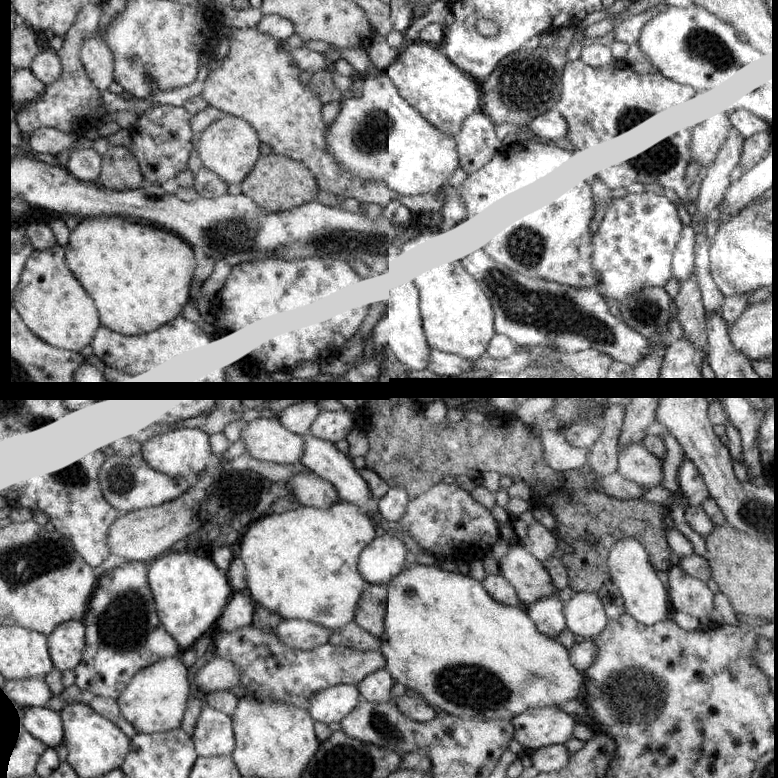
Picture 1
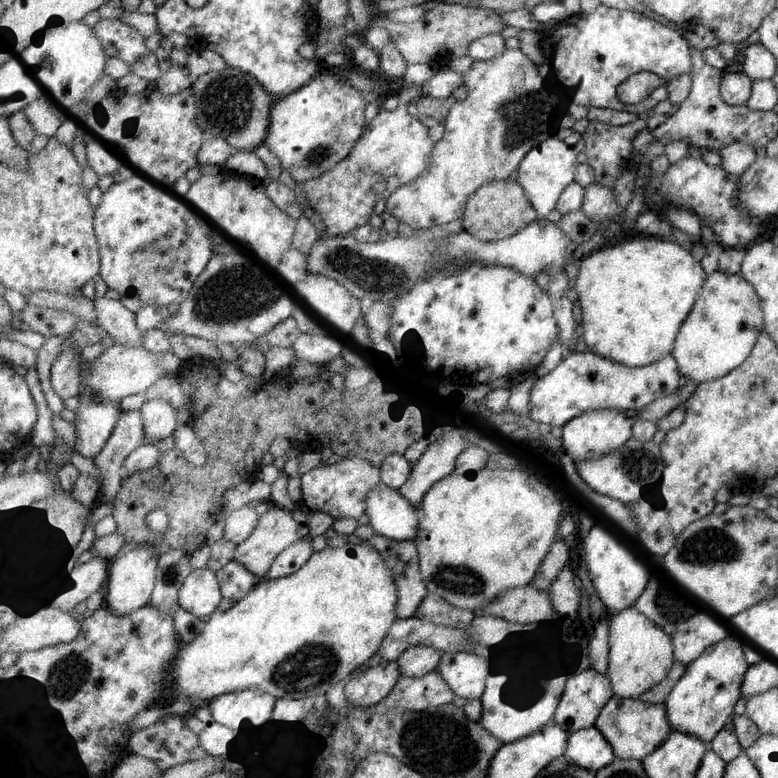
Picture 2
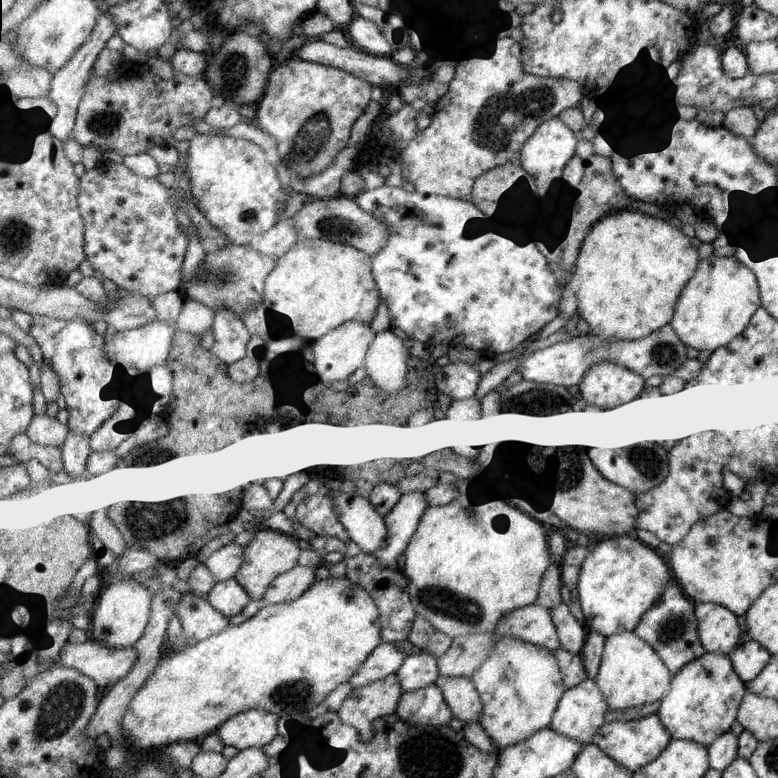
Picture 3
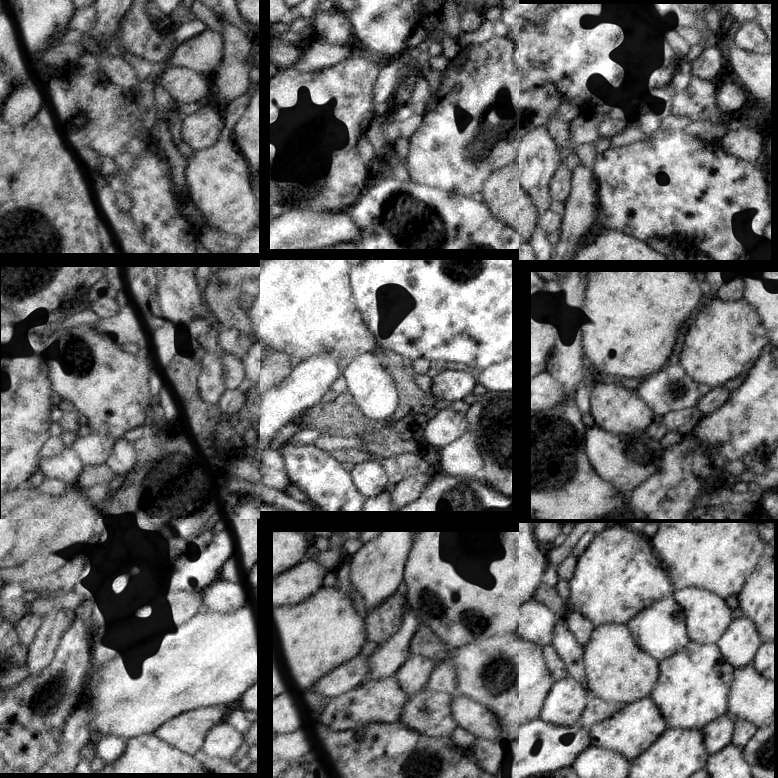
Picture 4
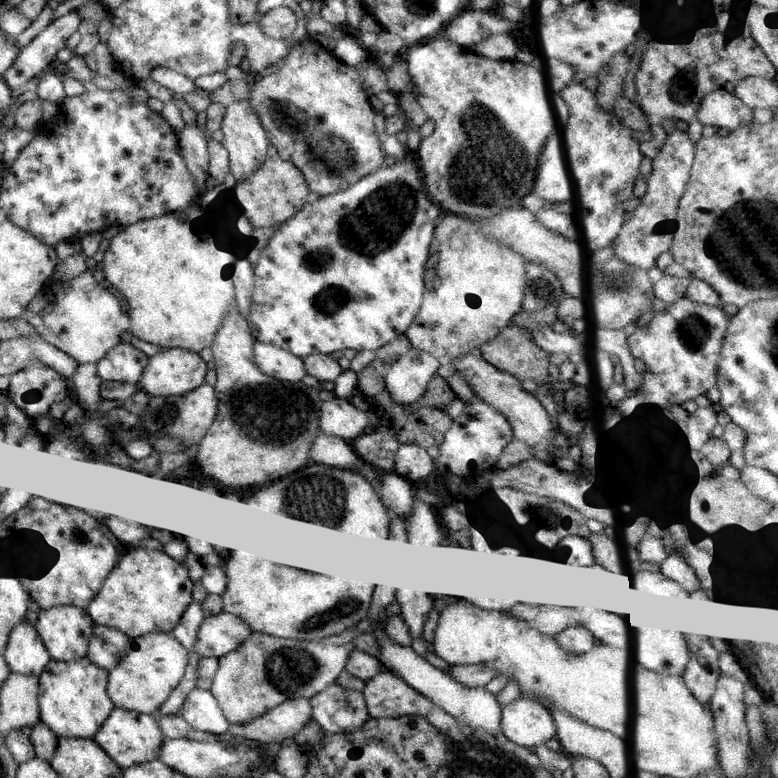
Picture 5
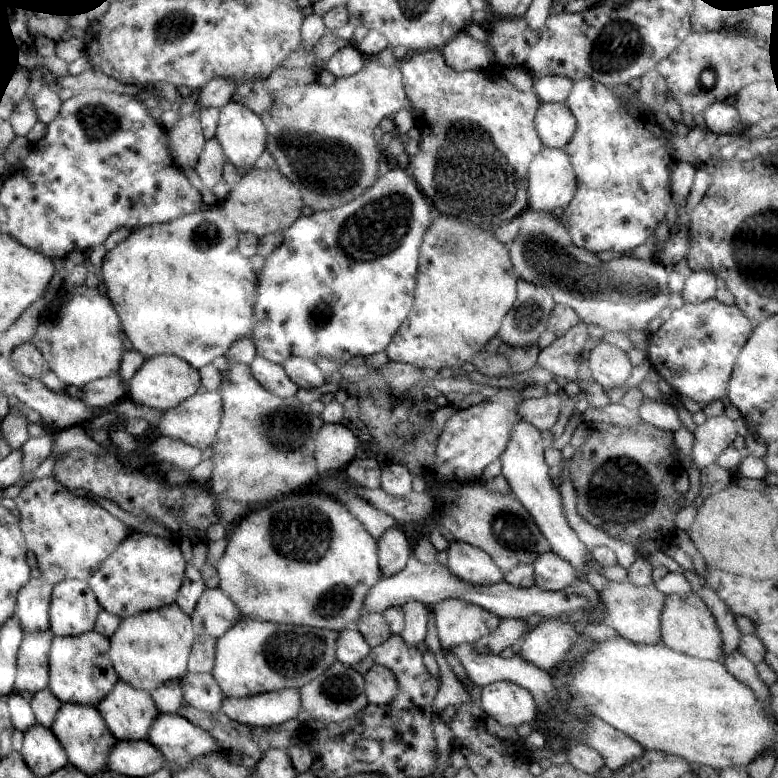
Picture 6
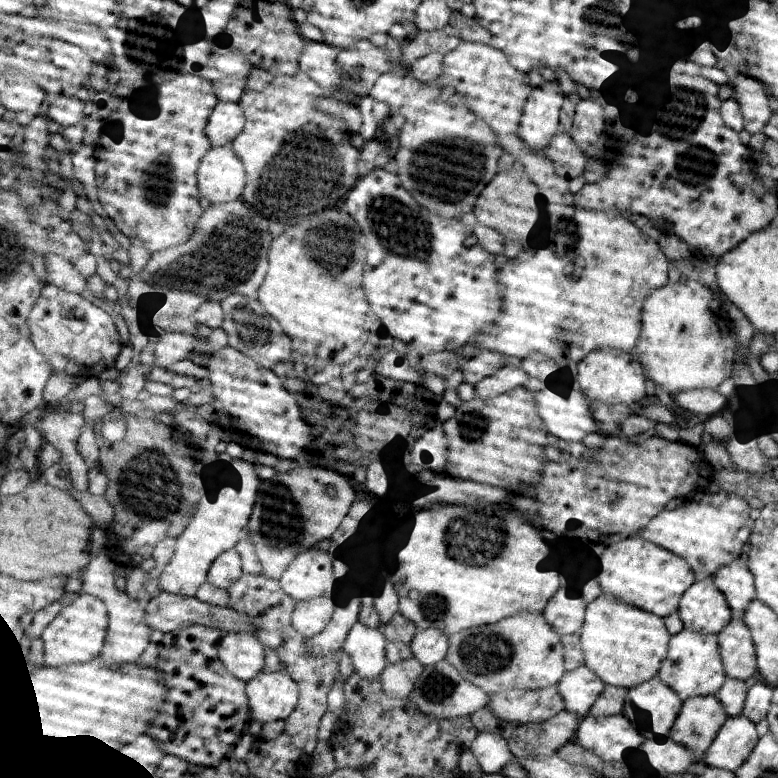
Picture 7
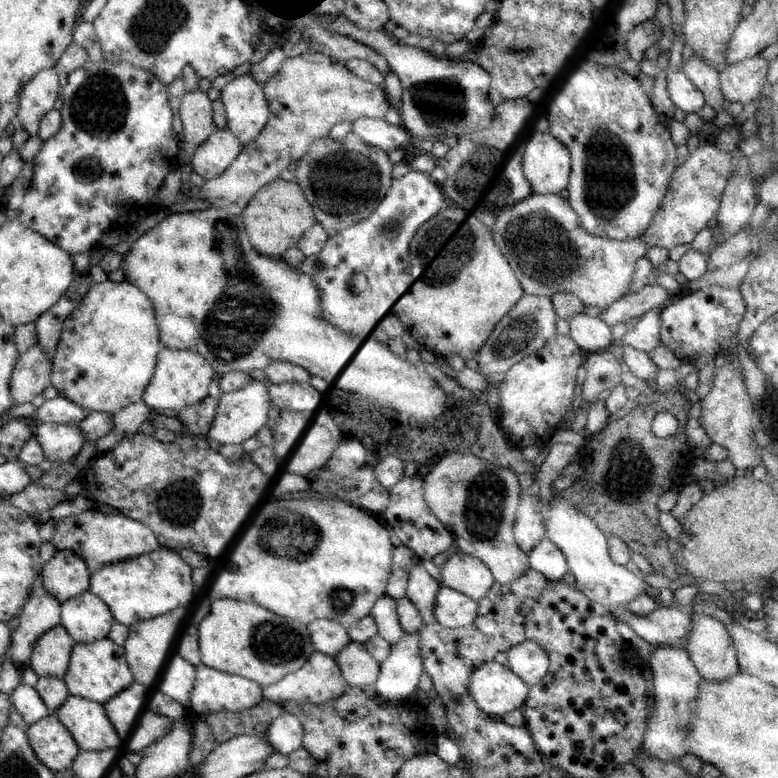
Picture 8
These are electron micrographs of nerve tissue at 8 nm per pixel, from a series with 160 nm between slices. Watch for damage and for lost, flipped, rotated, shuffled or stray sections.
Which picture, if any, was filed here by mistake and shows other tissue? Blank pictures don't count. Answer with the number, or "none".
none

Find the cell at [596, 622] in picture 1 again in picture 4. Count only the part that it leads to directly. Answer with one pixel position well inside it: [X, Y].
[225, 597]

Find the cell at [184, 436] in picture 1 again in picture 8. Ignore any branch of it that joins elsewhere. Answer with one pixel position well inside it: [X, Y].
[181, 377]

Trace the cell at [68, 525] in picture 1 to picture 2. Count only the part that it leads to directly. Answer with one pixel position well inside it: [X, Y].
[742, 430]

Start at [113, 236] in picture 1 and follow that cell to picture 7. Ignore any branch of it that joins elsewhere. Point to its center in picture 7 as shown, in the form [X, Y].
[581, 286]

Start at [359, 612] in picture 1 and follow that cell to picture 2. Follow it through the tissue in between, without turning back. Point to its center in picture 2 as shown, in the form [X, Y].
[404, 557]

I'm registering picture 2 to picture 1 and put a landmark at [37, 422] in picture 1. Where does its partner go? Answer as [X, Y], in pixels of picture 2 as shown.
[718, 446]

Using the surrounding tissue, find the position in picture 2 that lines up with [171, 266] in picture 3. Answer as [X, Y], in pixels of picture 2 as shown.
[184, 278]

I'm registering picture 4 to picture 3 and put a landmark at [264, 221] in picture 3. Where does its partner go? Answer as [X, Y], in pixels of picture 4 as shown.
[253, 239]

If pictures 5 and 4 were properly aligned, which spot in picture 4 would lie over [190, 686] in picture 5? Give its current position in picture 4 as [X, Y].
[575, 675]

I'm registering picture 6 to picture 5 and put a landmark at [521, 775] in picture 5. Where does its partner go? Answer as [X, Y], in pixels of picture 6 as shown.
[509, 758]

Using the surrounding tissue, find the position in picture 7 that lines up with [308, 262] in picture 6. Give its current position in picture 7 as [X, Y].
[469, 262]

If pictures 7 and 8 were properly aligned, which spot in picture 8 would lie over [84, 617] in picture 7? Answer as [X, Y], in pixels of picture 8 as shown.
[691, 615]

